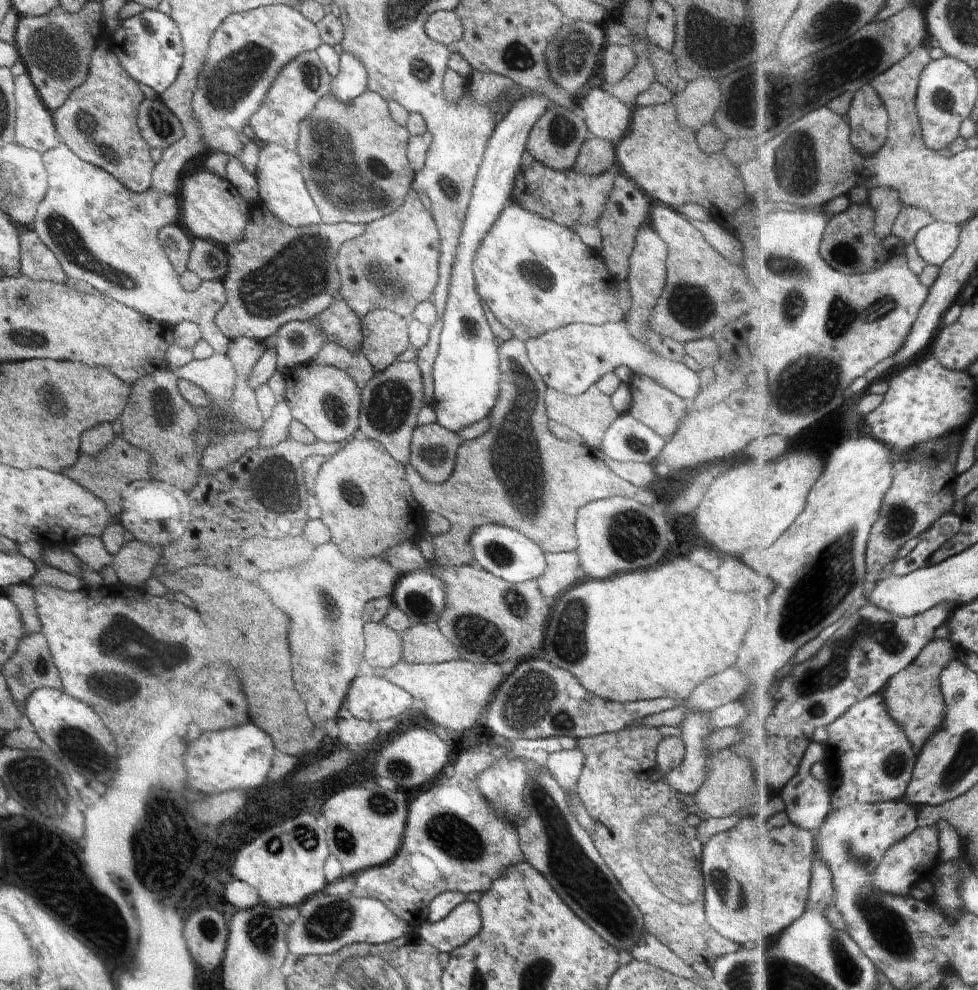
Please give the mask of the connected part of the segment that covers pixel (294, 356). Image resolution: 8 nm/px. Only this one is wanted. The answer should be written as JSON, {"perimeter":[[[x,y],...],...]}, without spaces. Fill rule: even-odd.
{"perimeter":[[[308,320],[284,324],[277,336],[277,370],[283,375],[296,365],[311,363],[320,352],[322,344],[327,342],[326,334]]]}

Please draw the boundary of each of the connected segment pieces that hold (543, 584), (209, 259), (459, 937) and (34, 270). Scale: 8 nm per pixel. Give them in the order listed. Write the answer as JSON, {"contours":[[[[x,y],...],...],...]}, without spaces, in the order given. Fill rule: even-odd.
{"contours":[[[[575,551],[558,553],[546,553],[546,563],[548,564],[546,572],[535,580],[540,588],[540,592],[544,594],[549,601],[560,594],[565,593],[574,584],[581,584],[588,580],[584,570],[580,568],[580,560]]],[[[195,239],[187,271],[194,272],[203,282],[223,281],[228,274],[228,262],[228,254],[222,246],[208,240]]],[[[471,901],[456,906],[444,920],[421,925],[416,933],[440,953],[450,953],[467,944],[482,928],[478,906]]],[[[30,228],[19,233],[21,275],[34,281],[51,281],[65,284],[67,277],[56,256],[42,244],[36,232]]]]}

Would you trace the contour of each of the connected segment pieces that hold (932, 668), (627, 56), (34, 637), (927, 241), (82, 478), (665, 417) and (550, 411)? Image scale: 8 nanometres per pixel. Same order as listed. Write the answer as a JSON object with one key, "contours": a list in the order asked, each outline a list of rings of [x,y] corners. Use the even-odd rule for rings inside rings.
{"contours":[[[[938,638],[922,652],[917,663],[893,677],[884,693],[886,706],[890,716],[905,729],[913,742],[914,749],[920,755],[934,736],[945,727],[946,716],[949,715],[949,705],[946,703],[942,687],[942,674],[956,659],[954,644],[949,638]]],[[[605,45],[601,54],[605,84],[618,84],[638,64],[638,56],[628,45]]],[[[41,632],[28,634],[22,638],[20,644],[18,644],[18,650],[2,666],[1,672],[3,679],[8,684],[8,690],[10,690],[14,703],[26,703],[26,698],[38,688],[52,688],[62,691],[61,676],[50,653],[48,642]]],[[[937,221],[924,228],[914,243],[927,265],[942,267],[953,259],[960,247],[961,237],[960,225]]],[[[117,436],[108,448],[104,448],[96,456],[86,456],[86,454],[79,452],[74,466],[62,470],[61,474],[76,482],[78,486],[88,490],[90,494],[94,494],[98,500],[102,500],[106,510],[113,517],[118,518],[122,513],[120,495],[125,488],[137,481],[153,481],[152,476],[150,476],[150,462],[152,460],[146,452],[140,450],[140,448],[130,446],[123,436]]],[[[632,374],[627,384],[632,392],[628,415],[662,439],[669,440],[686,416],[689,403],[646,376]]],[[[595,385],[590,386],[586,392],[578,396],[562,394],[562,392],[548,387],[545,395],[545,408],[549,420],[573,430],[586,440],[589,448],[598,450],[606,430],[619,416],[618,412],[614,410],[611,398],[602,394]]]]}

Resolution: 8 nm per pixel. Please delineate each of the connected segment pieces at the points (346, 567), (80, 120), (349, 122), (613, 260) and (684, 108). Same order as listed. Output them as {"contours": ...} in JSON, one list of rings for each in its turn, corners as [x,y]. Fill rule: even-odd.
{"contours":[[[[330,541],[328,544],[316,547],[308,562],[299,564],[293,569],[284,568],[280,572],[264,572],[262,576],[253,580],[270,594],[272,602],[290,618],[292,628],[288,628],[288,640],[292,650],[294,684],[306,704],[310,720],[314,720],[316,726],[324,726],[322,720],[330,720],[336,716],[338,706],[342,704],[348,693],[348,686],[358,676],[360,664],[365,660],[362,656],[364,652],[362,626],[365,624],[362,620],[362,612],[365,610],[365,605],[380,598],[391,597],[400,576],[399,571],[382,558],[376,560],[364,558],[360,562],[348,560],[346,556],[342,556],[338,546]]],[[[103,40],[91,52],[86,80],[70,92],[61,108],[51,114],[61,144],[66,144],[87,164],[106,170],[124,188],[136,194],[151,189],[151,175],[155,168],[151,148],[137,126],[138,106],[144,98],[139,84],[122,70],[122,66],[118,66],[118,58]]],[[[368,91],[346,104],[338,102],[329,94],[318,100],[310,116],[302,120],[297,152],[303,163],[305,186],[320,214],[321,223],[366,226],[395,212],[404,204],[415,176],[406,158],[411,136],[404,126],[392,119],[387,103],[378,94]]],[[[612,166],[609,173],[612,175],[612,190],[608,194],[604,212],[598,220],[596,227],[600,230],[602,238],[601,256],[605,269],[614,276],[618,282],[627,281],[630,268],[630,256],[634,251],[635,238],[642,226],[649,224],[650,202],[644,192],[641,192],[634,180],[624,174],[620,168]]],[[[701,77],[688,82],[679,94],[673,94],[673,104],[676,108],[676,120],[682,128],[688,128],[695,134],[712,123],[712,117],[720,102],[719,81],[709,77]]]]}

